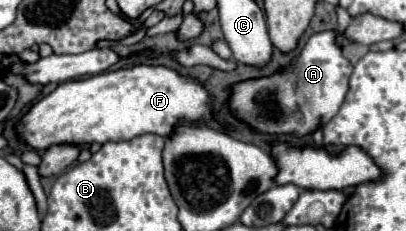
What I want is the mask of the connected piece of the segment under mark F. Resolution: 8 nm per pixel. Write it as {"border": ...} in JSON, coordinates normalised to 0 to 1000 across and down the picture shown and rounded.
{"border":[[[337,277],[328,294],[268,303],[209,346],[145,364],[71,476],[42,563],[86,649],[116,649],[131,623],[298,615],[347,580],[416,589],[446,511],[466,528],[515,519],[515,442],[510,390],[480,338],[441,329],[406,286]]]}

